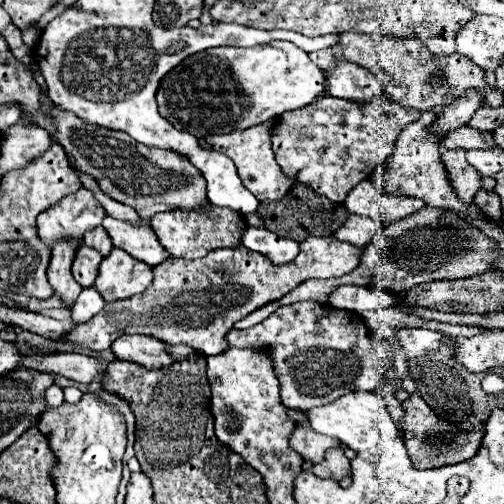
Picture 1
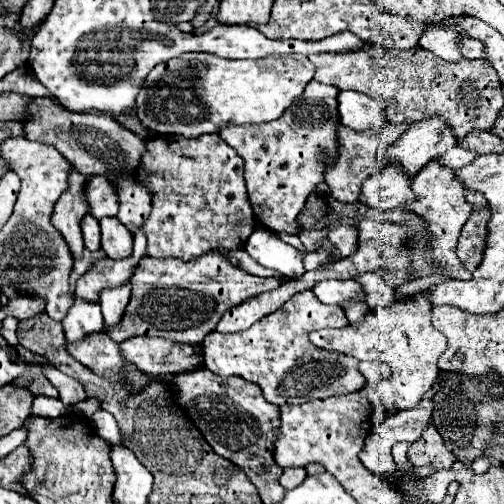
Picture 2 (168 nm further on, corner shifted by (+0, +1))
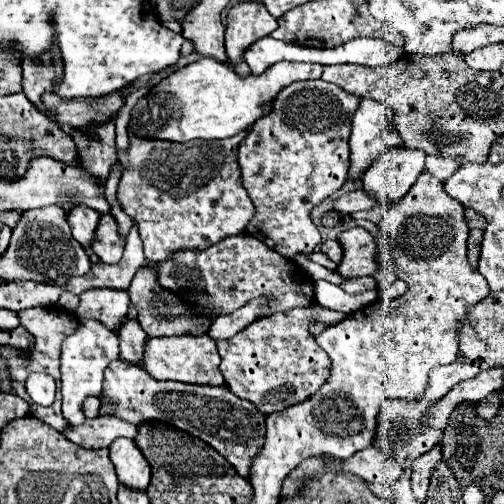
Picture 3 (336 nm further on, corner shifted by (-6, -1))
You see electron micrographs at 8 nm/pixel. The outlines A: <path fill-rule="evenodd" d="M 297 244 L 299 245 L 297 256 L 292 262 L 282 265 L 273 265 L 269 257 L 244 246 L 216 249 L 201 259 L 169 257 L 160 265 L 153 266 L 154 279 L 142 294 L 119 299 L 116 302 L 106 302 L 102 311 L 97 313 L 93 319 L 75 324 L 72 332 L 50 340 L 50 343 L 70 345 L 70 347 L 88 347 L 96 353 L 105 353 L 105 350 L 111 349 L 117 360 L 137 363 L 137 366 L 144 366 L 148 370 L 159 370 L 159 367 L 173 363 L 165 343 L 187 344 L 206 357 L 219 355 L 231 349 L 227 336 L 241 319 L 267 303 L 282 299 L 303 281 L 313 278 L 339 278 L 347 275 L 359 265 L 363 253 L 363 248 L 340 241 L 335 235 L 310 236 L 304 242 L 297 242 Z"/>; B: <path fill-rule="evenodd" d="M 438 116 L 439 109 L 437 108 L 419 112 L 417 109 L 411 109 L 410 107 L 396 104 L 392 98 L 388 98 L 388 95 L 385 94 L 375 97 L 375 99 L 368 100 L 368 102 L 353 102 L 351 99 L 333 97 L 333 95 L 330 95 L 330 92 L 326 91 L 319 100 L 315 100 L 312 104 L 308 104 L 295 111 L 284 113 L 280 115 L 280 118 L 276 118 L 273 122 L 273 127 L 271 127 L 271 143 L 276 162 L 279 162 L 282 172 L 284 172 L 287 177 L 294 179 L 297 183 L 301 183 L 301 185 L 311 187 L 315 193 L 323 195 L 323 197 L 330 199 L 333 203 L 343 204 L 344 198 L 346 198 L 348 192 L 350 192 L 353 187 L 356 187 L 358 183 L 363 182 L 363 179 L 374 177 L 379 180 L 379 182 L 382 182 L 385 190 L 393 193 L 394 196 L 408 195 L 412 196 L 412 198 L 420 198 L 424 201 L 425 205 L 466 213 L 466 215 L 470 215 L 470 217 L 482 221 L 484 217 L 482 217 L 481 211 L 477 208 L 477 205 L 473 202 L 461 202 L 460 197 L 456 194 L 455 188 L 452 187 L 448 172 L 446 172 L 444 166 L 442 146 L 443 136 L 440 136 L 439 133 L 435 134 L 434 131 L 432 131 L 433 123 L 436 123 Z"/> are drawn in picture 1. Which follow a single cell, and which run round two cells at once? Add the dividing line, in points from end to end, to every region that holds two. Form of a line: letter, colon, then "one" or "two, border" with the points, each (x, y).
A: two, border (165, 342), (148, 334), (125, 333), (111, 344), (111, 348)
B: two, border (421, 112), (415, 121), (410, 122), (397, 135), (391, 154), (374, 172), (374, 176)

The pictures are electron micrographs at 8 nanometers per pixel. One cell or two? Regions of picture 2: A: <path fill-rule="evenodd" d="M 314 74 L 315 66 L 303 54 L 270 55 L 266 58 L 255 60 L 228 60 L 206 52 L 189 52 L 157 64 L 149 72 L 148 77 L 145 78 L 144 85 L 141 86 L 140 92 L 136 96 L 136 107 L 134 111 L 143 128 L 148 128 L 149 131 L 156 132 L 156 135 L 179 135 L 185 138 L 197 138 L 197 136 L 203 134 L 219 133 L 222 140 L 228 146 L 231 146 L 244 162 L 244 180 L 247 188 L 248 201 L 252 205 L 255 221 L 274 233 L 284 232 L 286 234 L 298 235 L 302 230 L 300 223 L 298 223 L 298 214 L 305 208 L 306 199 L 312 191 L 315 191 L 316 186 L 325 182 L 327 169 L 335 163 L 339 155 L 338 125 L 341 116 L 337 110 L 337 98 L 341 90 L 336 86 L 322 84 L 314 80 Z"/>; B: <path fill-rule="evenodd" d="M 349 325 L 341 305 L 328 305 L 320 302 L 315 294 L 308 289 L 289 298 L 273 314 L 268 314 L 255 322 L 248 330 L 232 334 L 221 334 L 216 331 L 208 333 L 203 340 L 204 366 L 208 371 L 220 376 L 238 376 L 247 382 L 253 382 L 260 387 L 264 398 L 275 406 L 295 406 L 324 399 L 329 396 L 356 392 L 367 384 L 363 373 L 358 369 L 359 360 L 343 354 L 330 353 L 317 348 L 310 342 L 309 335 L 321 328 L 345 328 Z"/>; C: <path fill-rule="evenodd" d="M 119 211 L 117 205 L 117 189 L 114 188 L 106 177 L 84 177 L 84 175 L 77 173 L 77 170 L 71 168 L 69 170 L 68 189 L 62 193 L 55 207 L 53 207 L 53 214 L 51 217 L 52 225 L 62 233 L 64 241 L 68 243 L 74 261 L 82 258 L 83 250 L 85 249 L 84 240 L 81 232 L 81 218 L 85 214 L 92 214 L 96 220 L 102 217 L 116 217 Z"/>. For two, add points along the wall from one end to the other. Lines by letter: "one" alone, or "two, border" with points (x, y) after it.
A: two, border (312, 78), (303, 88), (303, 92), (277, 118), (256, 124), (226, 125), (219, 132)
B: one
C: two, border (89, 177), (84, 185), (84, 198), (88, 204), (89, 212)

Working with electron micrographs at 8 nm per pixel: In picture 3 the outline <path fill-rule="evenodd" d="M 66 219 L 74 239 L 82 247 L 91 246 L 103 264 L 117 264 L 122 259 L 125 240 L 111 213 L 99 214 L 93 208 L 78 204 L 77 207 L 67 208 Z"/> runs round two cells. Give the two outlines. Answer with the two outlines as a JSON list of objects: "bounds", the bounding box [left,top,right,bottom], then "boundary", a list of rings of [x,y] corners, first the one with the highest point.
[{"bounds":[66,205,101,247],"boundary":[[[86,205],[68,207],[66,219],[70,224],[72,235],[82,247],[91,246],[98,229],[101,214]]]},{"bounds":[91,213,125,264],"boundary":[[[111,213],[101,214],[91,249],[103,264],[117,264],[122,259],[125,240],[118,229],[119,224]]]}]

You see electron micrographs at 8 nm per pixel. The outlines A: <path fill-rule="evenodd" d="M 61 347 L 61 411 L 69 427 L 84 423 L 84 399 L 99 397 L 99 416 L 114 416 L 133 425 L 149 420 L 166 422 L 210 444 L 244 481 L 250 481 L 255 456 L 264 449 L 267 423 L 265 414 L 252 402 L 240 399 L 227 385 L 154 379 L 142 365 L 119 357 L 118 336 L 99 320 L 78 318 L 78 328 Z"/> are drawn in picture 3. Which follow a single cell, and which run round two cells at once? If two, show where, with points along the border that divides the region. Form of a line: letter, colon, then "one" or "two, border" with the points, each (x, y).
A: two, border (119, 357), (115, 357), (103, 369), (102, 385), (98, 392), (99, 396)

